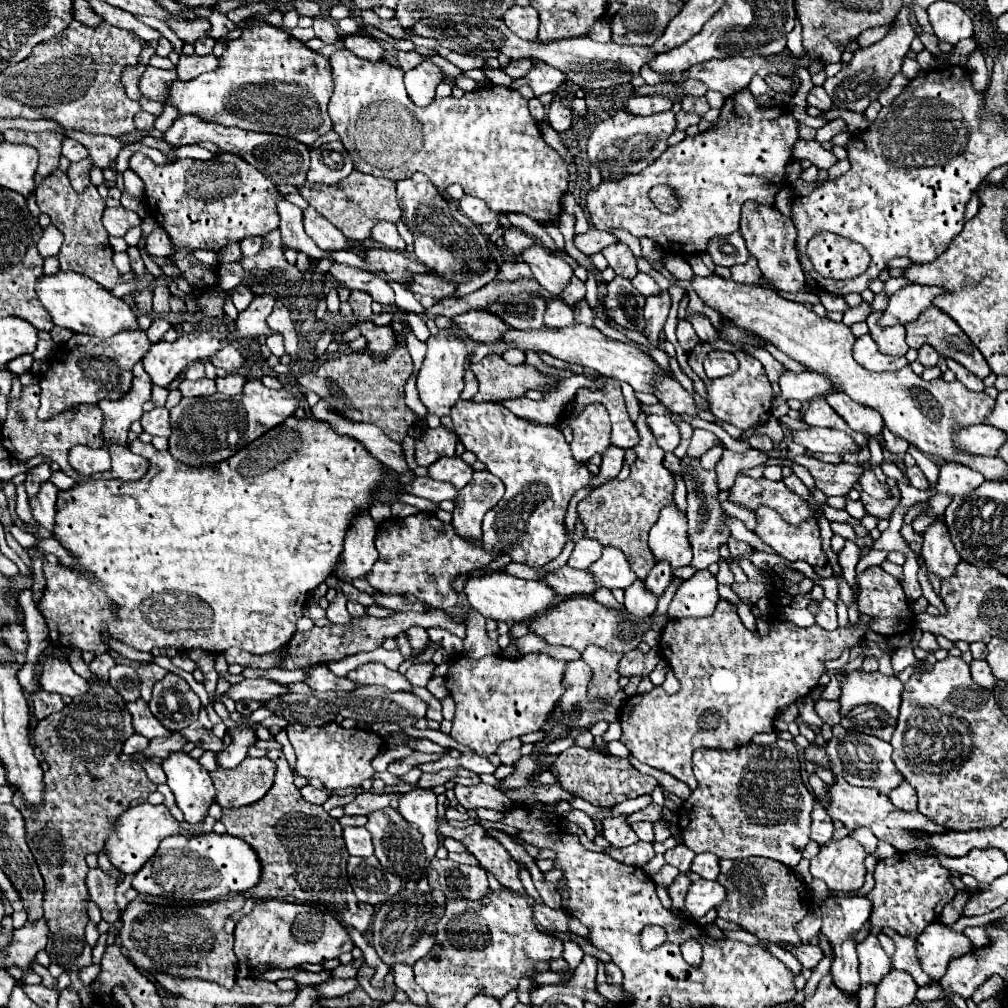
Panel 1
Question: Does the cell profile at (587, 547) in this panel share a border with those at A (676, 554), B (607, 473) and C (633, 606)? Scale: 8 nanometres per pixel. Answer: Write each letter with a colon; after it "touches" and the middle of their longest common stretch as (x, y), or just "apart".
A: apart
B: apart
C: apart

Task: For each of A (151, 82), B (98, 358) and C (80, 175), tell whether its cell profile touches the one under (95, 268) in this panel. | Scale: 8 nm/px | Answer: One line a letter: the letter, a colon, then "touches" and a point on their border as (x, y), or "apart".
A: apart
B: apart
C: touches (73, 187)

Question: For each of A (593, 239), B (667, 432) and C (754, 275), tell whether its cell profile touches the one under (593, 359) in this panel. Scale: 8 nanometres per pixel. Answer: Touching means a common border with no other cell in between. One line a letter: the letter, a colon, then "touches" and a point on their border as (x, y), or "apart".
A: apart
B: apart
C: apart

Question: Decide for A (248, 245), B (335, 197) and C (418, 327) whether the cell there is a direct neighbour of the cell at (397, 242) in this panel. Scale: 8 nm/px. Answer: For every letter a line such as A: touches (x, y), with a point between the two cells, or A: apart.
A: apart
B: touches (377, 223)
C: apart

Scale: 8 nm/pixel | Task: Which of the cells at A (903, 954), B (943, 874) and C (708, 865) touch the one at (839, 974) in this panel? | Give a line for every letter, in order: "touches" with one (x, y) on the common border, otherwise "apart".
A: apart
B: touches (871, 906)
C: apart

